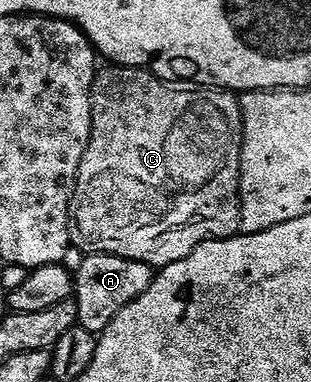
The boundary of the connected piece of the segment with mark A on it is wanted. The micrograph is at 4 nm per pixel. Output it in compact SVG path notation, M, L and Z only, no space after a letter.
M87 255L74 275L74 293L72 301L78 310L77 326L91 331L94 336L101 336L112 325L116 313L136 297L140 297L154 284L155 268L138 261L128 261L115 255Z

